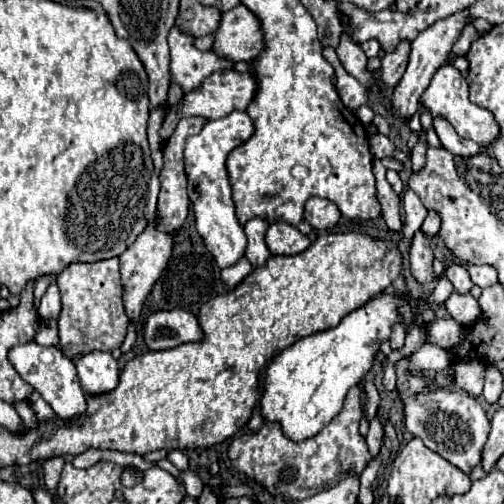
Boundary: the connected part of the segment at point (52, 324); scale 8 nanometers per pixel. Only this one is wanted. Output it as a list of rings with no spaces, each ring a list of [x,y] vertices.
[[[43,321],[41,323],[41,329],[35,337],[35,341],[39,345],[57,345],[59,343],[59,337],[57,337],[57,321]]]

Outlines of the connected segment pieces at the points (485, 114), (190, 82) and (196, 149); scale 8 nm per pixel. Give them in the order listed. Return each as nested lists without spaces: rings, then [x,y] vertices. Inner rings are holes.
[[[445,63],[445,65],[441,65],[441,67],[435,71],[435,75],[433,75],[433,79],[431,79],[431,85],[423,91],[423,95],[421,95],[419,101],[421,101],[421,107],[427,109],[433,119],[437,119],[437,117],[447,119],[447,121],[455,127],[455,131],[457,131],[461,137],[471,139],[471,141],[479,143],[481,147],[485,147],[487,143],[491,143],[491,141],[497,139],[497,135],[499,135],[499,125],[495,123],[493,115],[491,115],[487,109],[477,107],[477,105],[473,105],[473,103],[469,101],[467,81],[465,81],[463,75],[453,67],[453,63]]]
[[[173,27],[169,33],[171,47],[171,81],[177,83],[183,93],[199,89],[203,79],[215,71],[225,71],[233,67],[233,61],[217,55],[213,49],[199,51],[195,47],[195,37]]]
[[[233,111],[227,117],[207,121],[201,133],[189,137],[185,145],[185,171],[189,177],[189,199],[193,203],[195,225],[199,235],[205,239],[207,251],[213,255],[213,261],[221,269],[231,267],[241,257],[245,257],[245,247],[247,247],[245,231],[235,215],[225,159],[235,147],[245,143],[253,135],[253,131],[255,127],[251,117],[245,111]]]

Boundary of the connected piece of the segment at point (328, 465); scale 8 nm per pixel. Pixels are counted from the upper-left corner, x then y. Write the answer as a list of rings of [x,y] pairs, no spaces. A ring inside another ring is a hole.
[[[355,385],[345,397],[341,413],[313,439],[295,443],[291,439],[283,439],[279,423],[265,423],[257,433],[243,433],[231,441],[231,465],[261,483],[271,495],[281,497],[285,501],[303,501],[323,489],[335,487],[335,483],[339,483],[343,475],[363,473],[363,469],[371,461],[371,453],[367,451],[365,437],[361,437],[359,433],[361,415],[361,387]]]

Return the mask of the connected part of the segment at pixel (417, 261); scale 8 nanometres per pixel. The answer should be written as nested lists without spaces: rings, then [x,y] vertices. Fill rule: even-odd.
[[[417,231],[413,237],[413,245],[411,245],[411,273],[413,277],[421,283],[421,279],[433,281],[435,273],[433,273],[433,251],[427,243],[427,239]]]

